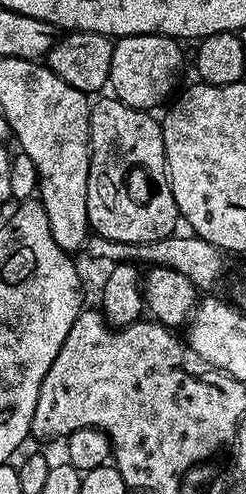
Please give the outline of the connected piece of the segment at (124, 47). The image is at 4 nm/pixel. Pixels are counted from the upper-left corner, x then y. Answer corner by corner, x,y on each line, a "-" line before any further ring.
161,34
123,35
114,42
109,85
113,95
137,110
149,111
162,103
179,82
184,70
181,43

